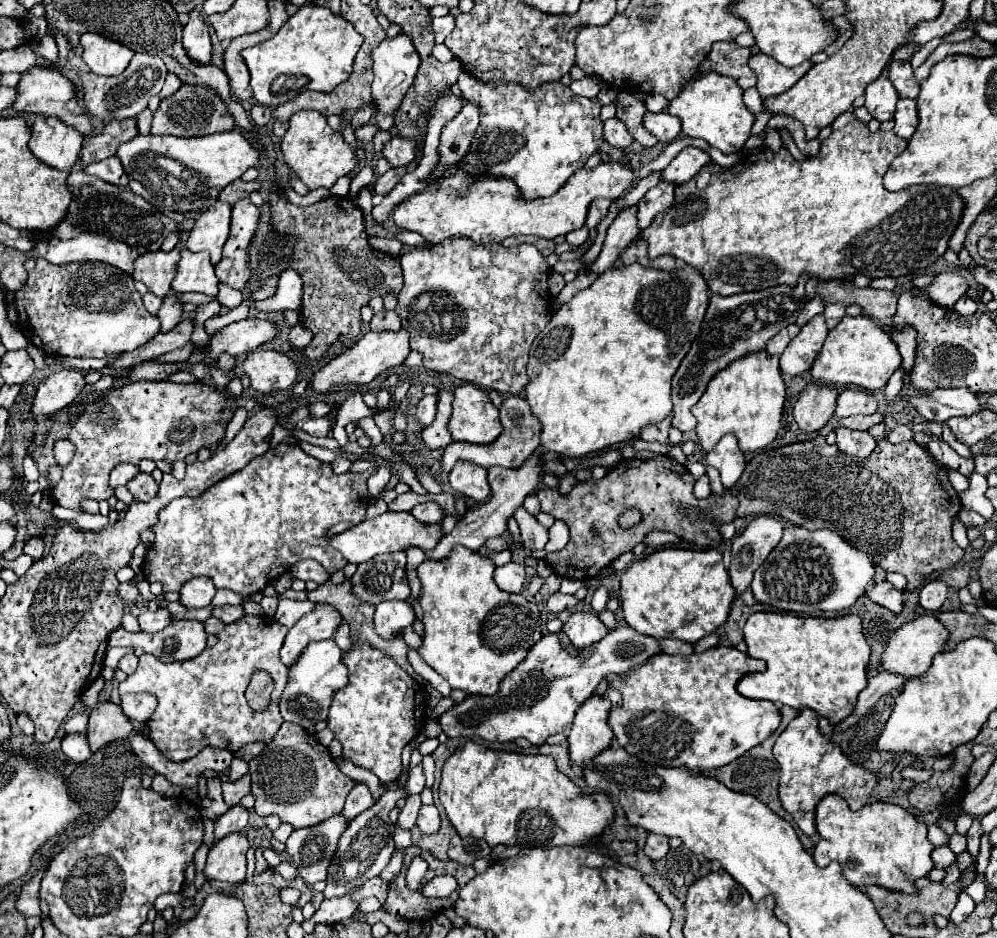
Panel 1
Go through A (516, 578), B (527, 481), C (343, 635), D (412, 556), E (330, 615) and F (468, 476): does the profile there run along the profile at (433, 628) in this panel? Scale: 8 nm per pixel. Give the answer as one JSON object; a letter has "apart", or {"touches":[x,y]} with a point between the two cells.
{"A":{"touches":[500,587]},"B":{"touches":[452,551]},"C":"apart","D":{"touches":[420,582]},"E":"apart","F":"apart"}

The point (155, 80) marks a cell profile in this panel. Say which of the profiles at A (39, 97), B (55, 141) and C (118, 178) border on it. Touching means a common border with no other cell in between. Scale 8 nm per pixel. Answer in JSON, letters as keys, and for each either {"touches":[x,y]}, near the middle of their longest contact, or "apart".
{"A":{"touches":[89,113]},"B":"apart","C":"apart"}

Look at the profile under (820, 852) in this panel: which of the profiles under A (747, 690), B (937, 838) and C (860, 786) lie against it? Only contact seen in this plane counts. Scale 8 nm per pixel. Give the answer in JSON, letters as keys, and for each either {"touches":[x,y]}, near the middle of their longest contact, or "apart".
{"A":"apart","B":{"touches":[928,839]},"C":{"touches":[845,803]}}

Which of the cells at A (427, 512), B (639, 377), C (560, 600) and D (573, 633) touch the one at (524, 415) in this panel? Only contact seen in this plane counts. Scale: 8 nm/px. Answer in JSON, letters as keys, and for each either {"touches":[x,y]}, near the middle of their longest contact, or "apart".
{"A":"apart","B":{"touches":[536,418]},"C":"apart","D":"apart"}

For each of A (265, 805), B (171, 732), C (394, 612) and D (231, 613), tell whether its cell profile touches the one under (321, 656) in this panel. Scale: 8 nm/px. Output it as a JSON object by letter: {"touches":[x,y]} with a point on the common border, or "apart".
{"A":{"touches":[299,725]},"B":{"touches":[280,696]},"C":"apart","D":"apart"}

